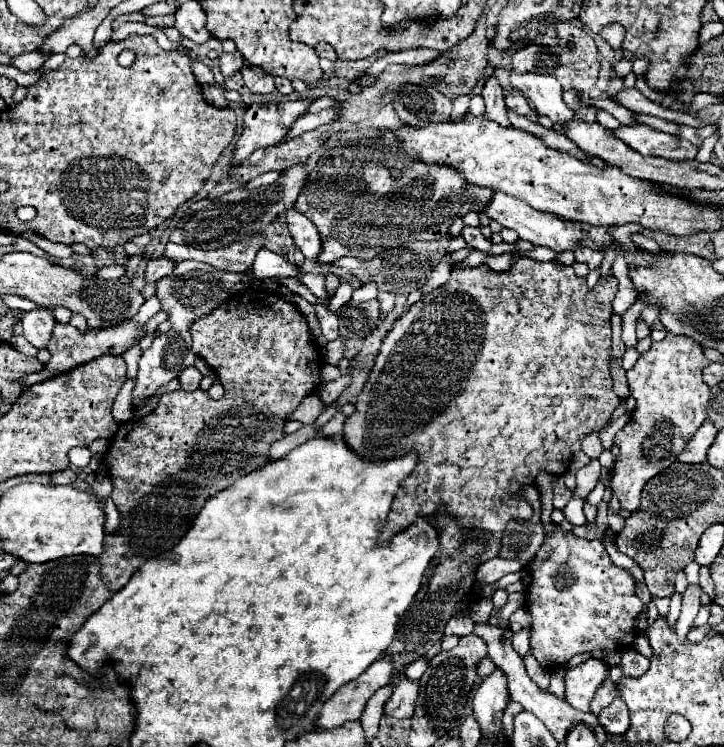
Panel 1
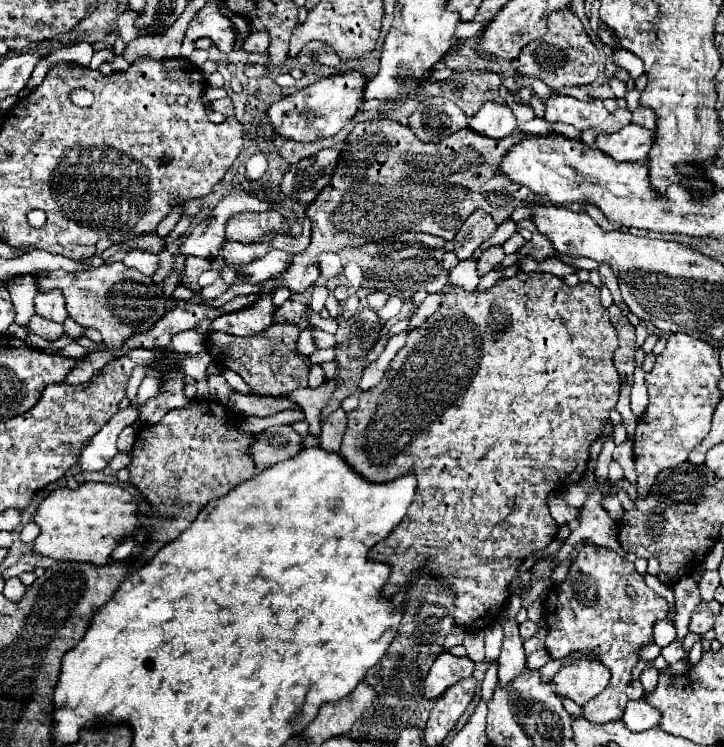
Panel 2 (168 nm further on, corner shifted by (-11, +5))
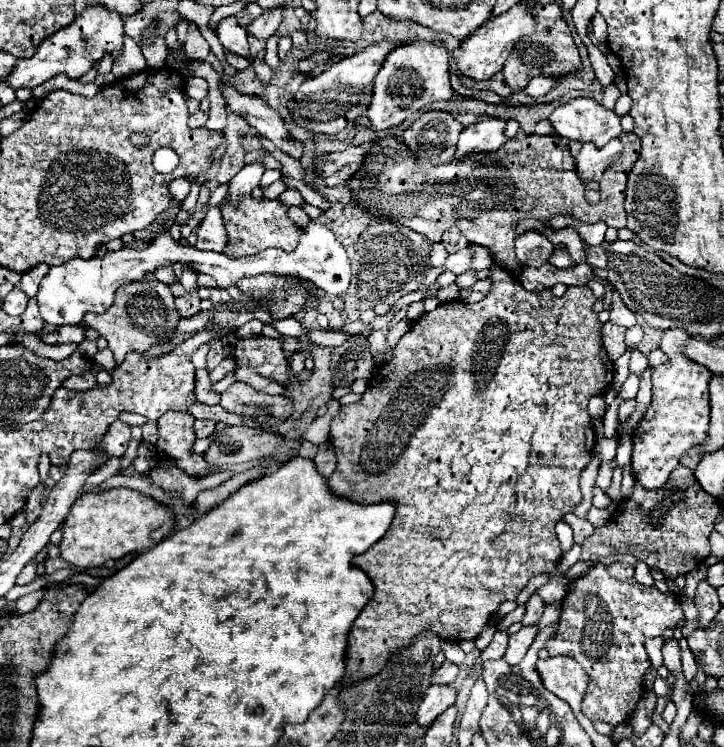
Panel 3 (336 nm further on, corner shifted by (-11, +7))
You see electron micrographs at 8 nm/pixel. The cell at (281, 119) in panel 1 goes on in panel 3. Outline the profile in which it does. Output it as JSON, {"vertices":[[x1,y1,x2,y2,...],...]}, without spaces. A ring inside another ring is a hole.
{"vertices":[[375,42,371,46,367,46,361,52,355,52,353,56,331,64,331,68,327,72,323,72,321,76,315,78,307,78,301,86,299,92,295,92,293,98,299,100,291,100,287,102,287,108,293,114,293,120,315,132,315,134,337,134,339,130,343,130,347,126,347,122,351,122,353,118,361,116,367,110,367,104,371,102,371,88,373,88,373,80,379,72,379,68,383,66,383,60,387,56,387,52,391,52,393,48,397,48,403,42]]}

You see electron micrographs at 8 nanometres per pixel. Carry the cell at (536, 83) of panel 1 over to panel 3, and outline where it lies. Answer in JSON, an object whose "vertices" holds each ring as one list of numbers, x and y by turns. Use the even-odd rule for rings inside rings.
{"vertices":[[575,98,555,108,549,122,559,136,593,142,597,148,603,148,611,138,621,134,619,116,591,98]]}

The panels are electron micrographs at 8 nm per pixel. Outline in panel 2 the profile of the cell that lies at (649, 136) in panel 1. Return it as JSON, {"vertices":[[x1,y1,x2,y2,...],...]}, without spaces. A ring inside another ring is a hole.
{"vertices":[[627,124,617,134,599,134,595,140,595,148,613,156,617,162,635,162,647,160,647,154,653,146,655,130,647,130,639,124]]}

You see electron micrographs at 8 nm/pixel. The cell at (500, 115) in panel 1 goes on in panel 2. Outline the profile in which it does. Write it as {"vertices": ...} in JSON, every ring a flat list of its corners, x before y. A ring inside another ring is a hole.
{"vertices":[[485,102,469,122,471,130,481,132,491,138,509,136,515,130,515,126,517,126,517,120,511,108,499,102]]}

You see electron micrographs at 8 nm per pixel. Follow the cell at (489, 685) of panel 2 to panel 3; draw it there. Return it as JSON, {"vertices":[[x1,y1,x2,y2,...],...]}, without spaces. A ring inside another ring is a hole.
{"vertices":[[495,632,491,644,481,652,481,660,499,660,505,654,507,648,507,632]]}

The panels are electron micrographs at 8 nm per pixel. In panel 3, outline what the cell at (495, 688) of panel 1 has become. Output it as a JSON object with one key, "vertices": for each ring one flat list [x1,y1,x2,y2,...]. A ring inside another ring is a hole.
{"vertices":[[531,624,531,626,523,626,519,632,511,634,509,646,507,646,507,652,505,652,505,660,509,664,519,664,521,658,525,656,525,652,529,650,529,646,533,644,537,632,539,632,539,626]]}

